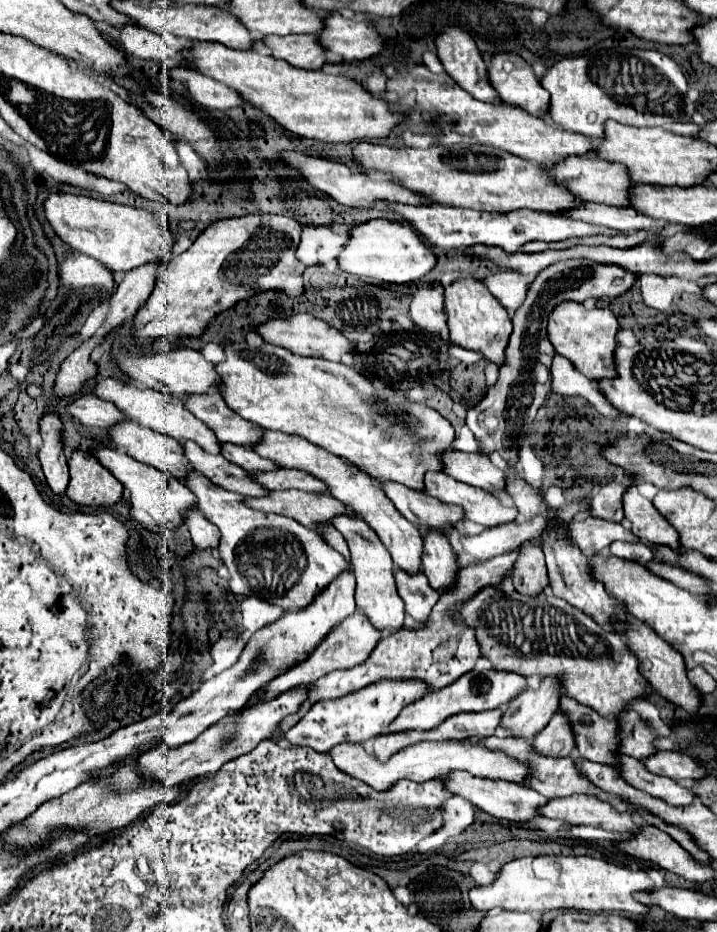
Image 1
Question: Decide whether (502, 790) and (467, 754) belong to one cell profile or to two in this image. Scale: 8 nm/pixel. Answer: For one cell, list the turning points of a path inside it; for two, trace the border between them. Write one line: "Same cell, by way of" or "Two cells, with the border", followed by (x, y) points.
Two cells, with the border (435, 780), (439, 774), (444, 774), (451, 770), (464, 770), (478, 777), (523, 784)

